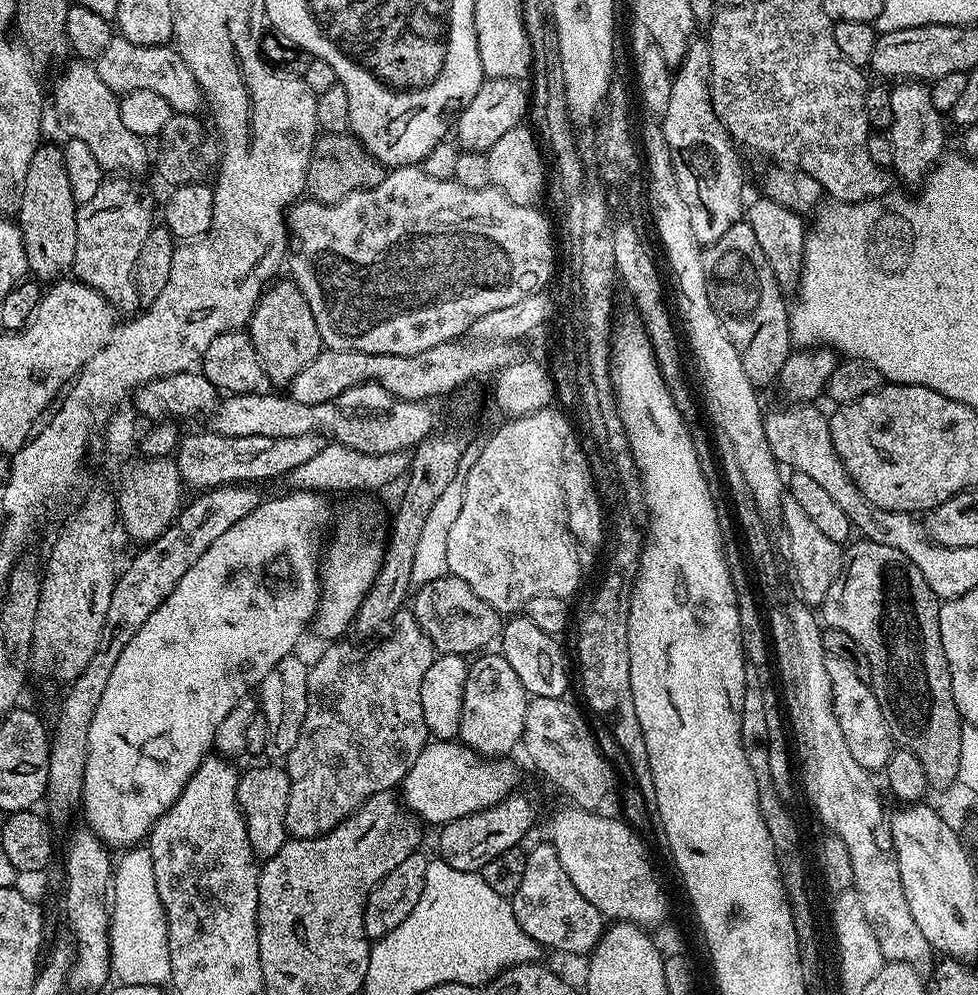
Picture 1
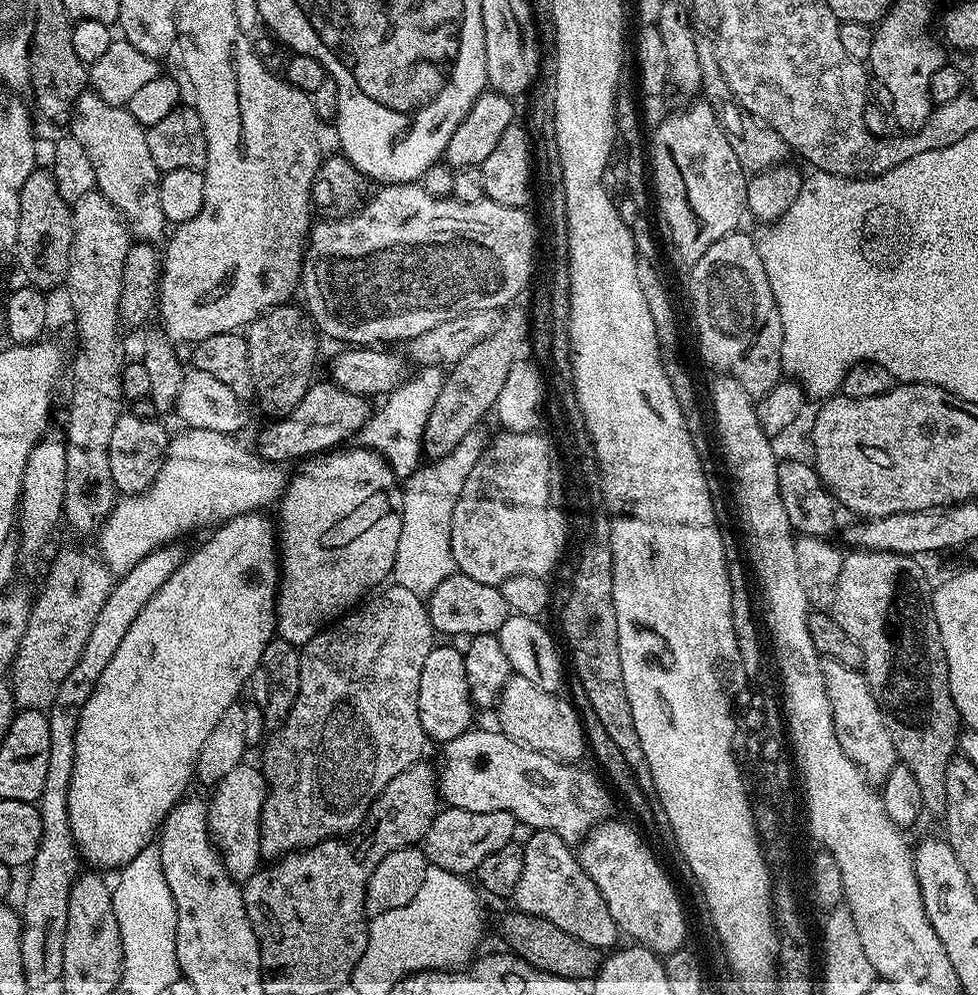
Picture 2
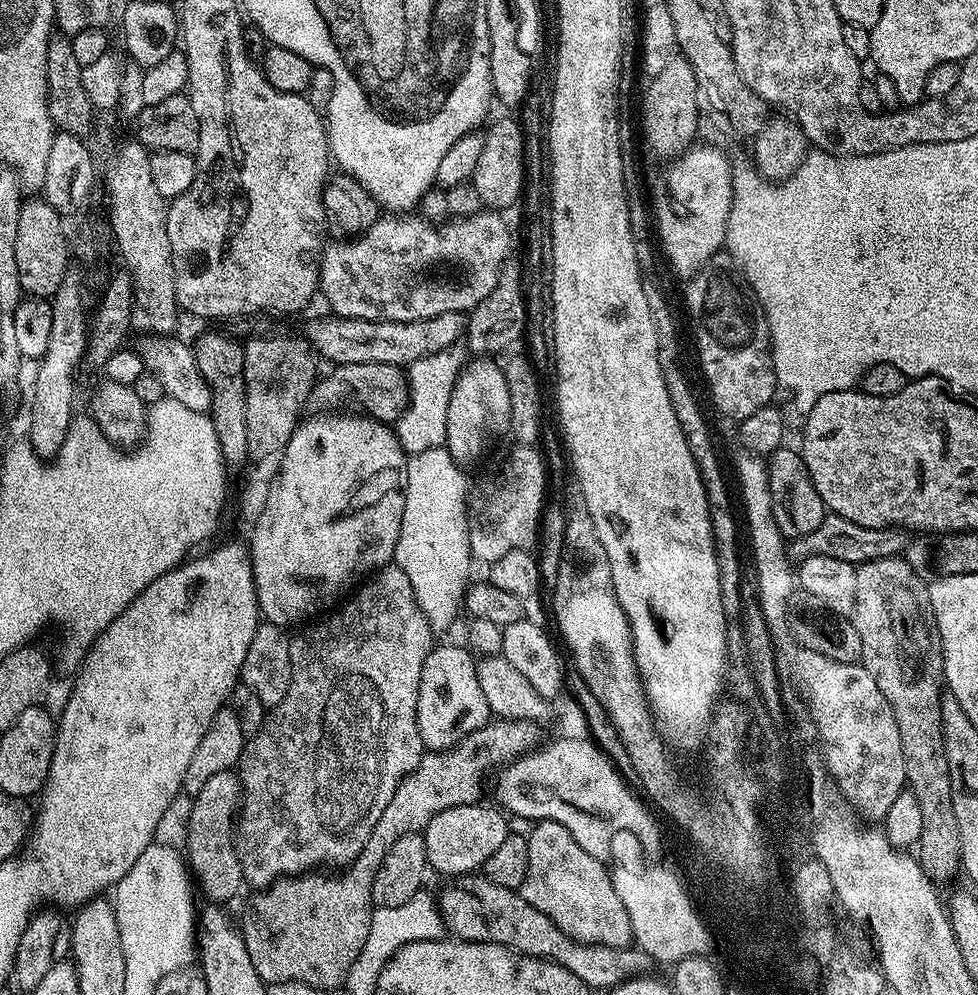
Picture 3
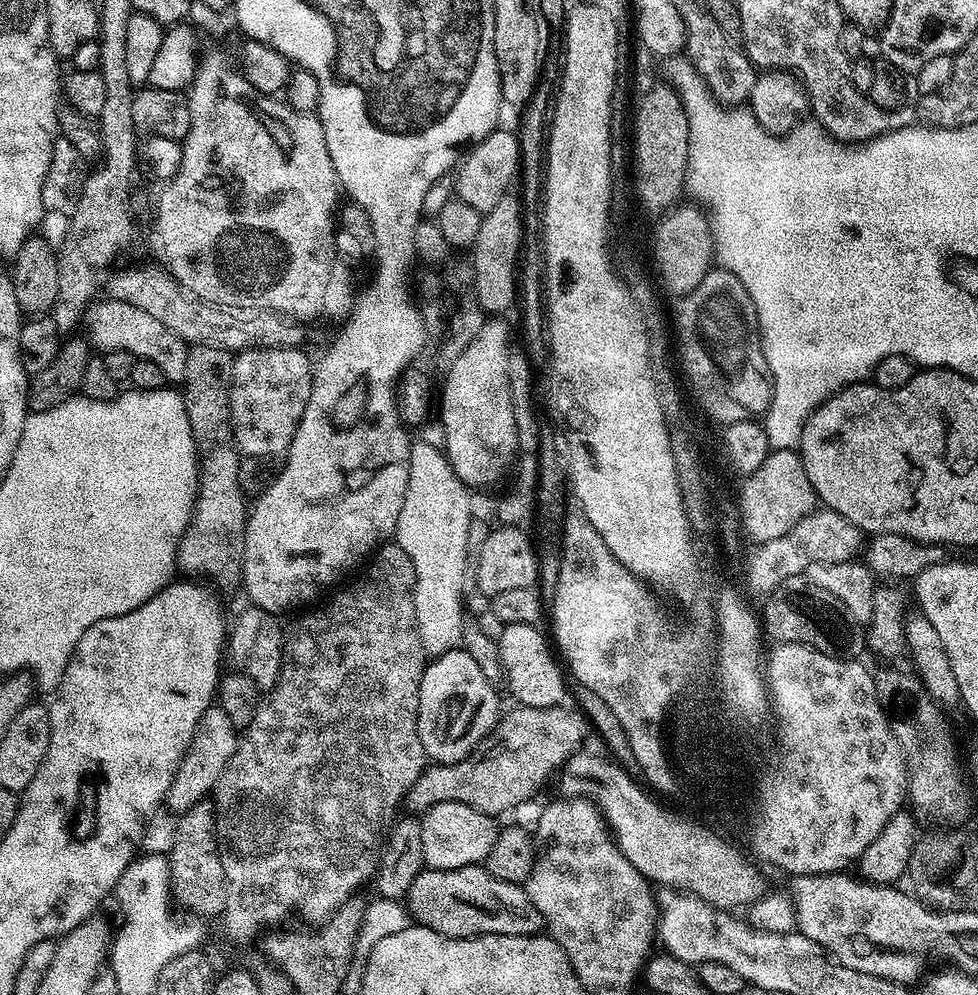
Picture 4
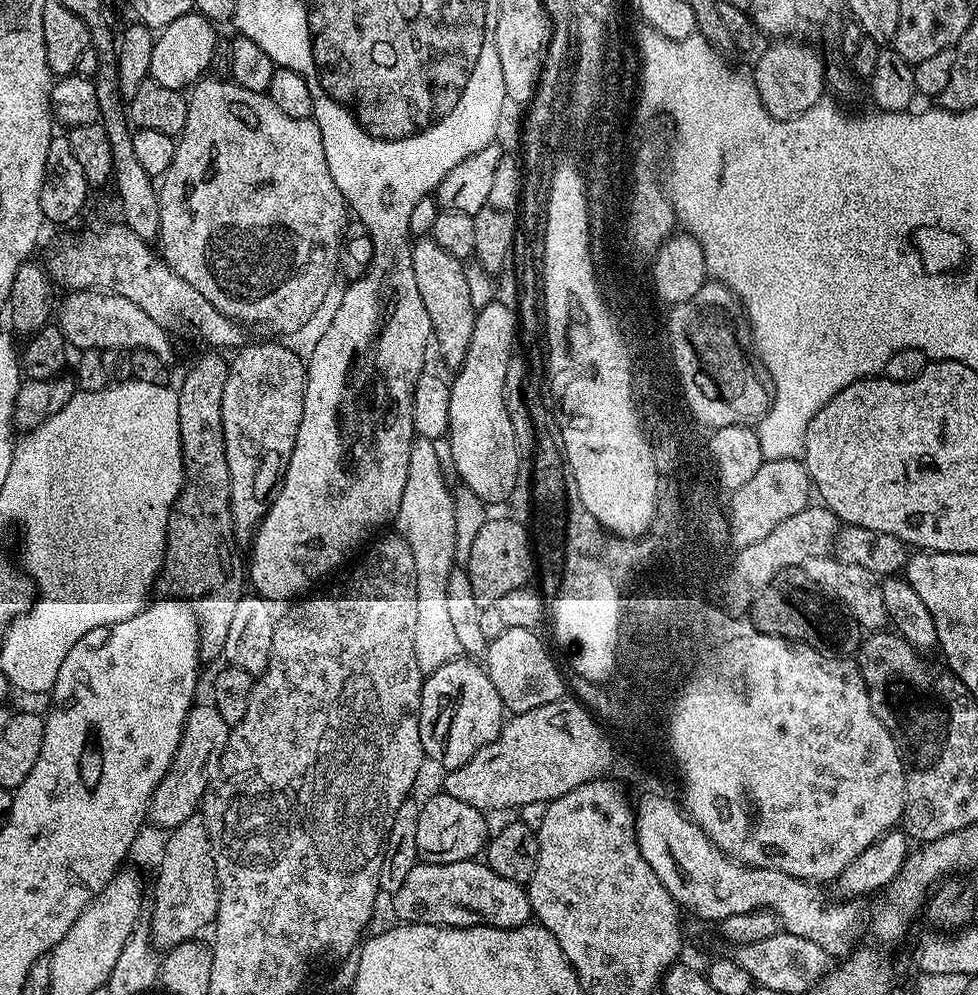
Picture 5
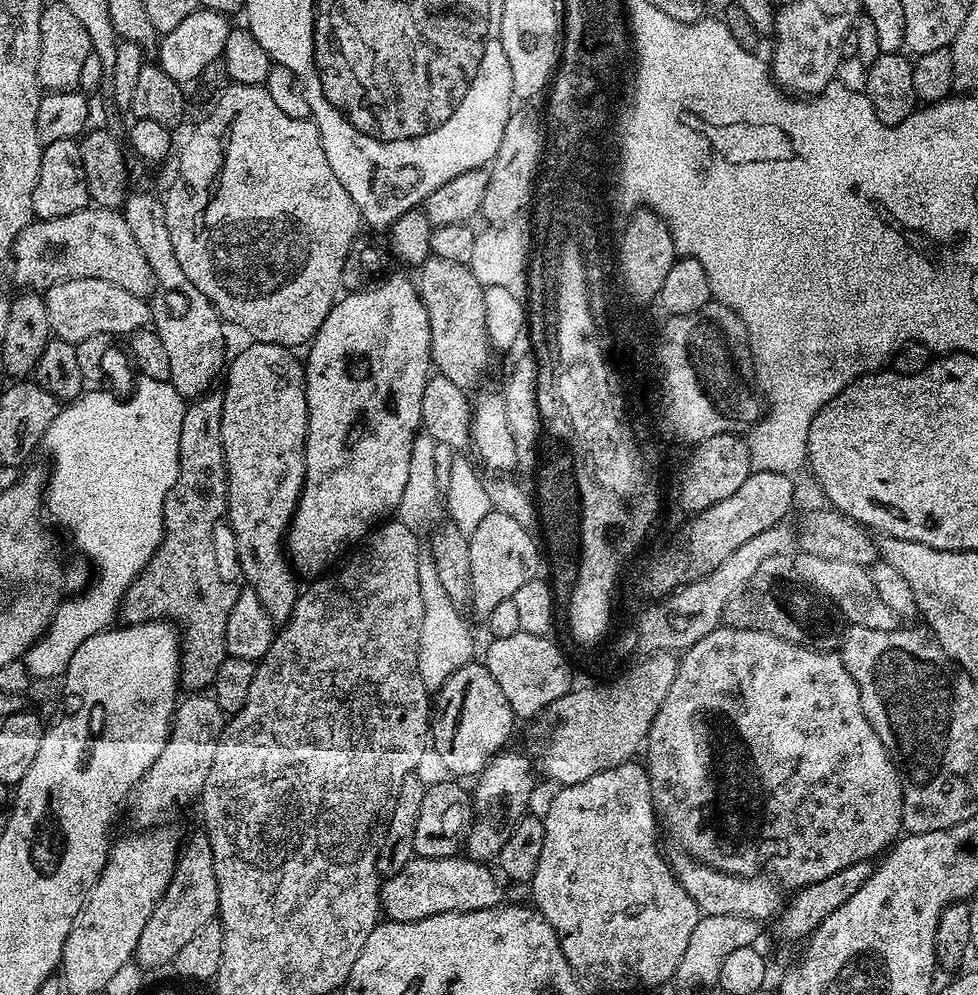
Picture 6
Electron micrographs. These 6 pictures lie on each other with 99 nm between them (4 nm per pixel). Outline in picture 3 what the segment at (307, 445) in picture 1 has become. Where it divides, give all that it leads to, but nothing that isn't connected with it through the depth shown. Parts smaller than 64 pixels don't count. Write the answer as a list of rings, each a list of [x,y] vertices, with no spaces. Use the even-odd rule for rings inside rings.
[[[337,364],[329,376],[321,375],[308,395],[308,408],[316,414],[340,410],[343,404],[357,404],[363,415],[381,424],[395,425],[408,405],[408,378],[401,366],[389,364]]]

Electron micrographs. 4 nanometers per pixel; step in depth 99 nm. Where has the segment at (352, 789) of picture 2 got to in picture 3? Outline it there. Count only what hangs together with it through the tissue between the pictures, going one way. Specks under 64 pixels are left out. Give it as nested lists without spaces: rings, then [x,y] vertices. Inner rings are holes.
[[[395,566],[380,569],[371,578],[365,579],[335,611],[317,619],[308,627],[300,630],[305,632],[293,635],[290,640],[292,673],[286,698],[282,698],[282,702],[278,702],[278,706],[265,715],[262,730],[256,736],[247,737],[238,765],[243,796],[234,825],[234,847],[242,866],[244,884],[252,890],[269,888],[281,876],[298,876],[319,869],[319,864],[329,864],[332,870],[347,868],[354,862],[354,858],[358,858],[362,846],[366,846],[374,826],[378,826],[378,818],[382,818],[382,810],[386,810],[390,798],[394,798],[394,790],[398,790],[403,780],[420,765],[426,751],[422,734],[418,730],[418,690],[422,666],[434,647],[434,633],[430,622],[426,622],[426,614],[422,614],[418,606],[414,586],[410,586],[410,578],[406,578],[404,571]]]

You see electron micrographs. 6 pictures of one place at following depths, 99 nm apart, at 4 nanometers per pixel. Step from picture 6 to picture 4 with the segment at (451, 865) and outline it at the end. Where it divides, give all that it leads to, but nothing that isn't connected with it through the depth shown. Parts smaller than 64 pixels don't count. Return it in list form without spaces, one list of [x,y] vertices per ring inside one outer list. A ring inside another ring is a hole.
[[[478,864],[462,866],[458,870],[425,867],[418,878],[414,878],[414,886],[410,886],[406,907],[419,927],[459,940],[486,934],[534,936],[546,928],[542,914],[538,914],[538,906],[530,902],[521,885],[502,882],[502,878],[494,878],[494,874]]]

